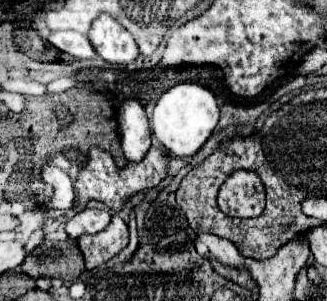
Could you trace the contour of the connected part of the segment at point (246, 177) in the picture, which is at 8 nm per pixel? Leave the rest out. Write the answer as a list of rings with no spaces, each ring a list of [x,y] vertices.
[[[252,171],[232,173],[218,193],[218,207],[230,217],[256,217],[264,211],[264,187]]]

